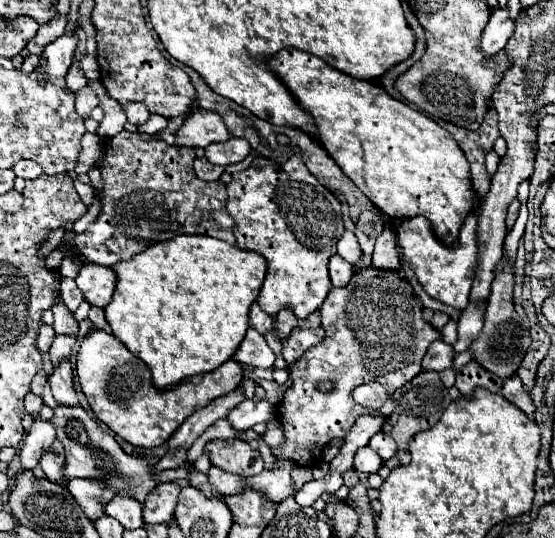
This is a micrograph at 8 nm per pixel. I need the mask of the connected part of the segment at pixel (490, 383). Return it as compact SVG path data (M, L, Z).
M468 362L464 368L458 370L456 374L456 388L464 394L470 396L474 392L476 386L484 386L490 392L500 392L502 388L502 378L496 378L496 374L488 374L488 370L484 370L482 366L476 366L476 362Z

